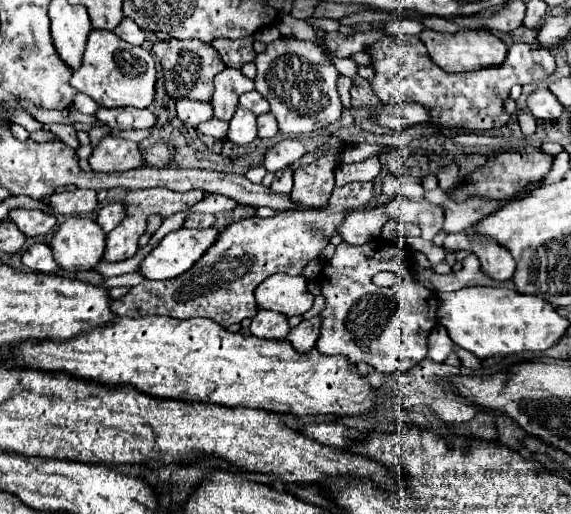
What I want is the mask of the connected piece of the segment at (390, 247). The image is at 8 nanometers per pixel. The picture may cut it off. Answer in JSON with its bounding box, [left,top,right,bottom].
[316,240,438,374]

